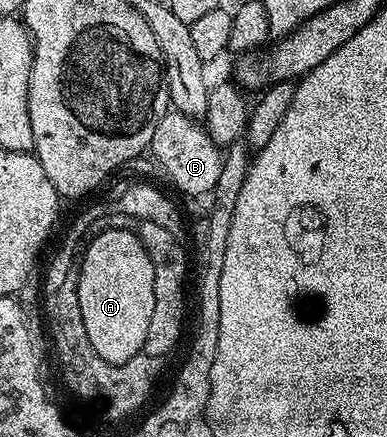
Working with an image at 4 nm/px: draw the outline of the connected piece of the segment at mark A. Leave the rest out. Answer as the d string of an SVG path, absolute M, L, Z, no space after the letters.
M102 228L90 240L82 256L78 299L79 308L83 311L83 327L87 327L87 339L91 339L91 347L95 347L95 355L99 355L99 359L122 365L144 350L147 326L151 324L151 311L155 311L155 267L148 251L132 229Z

